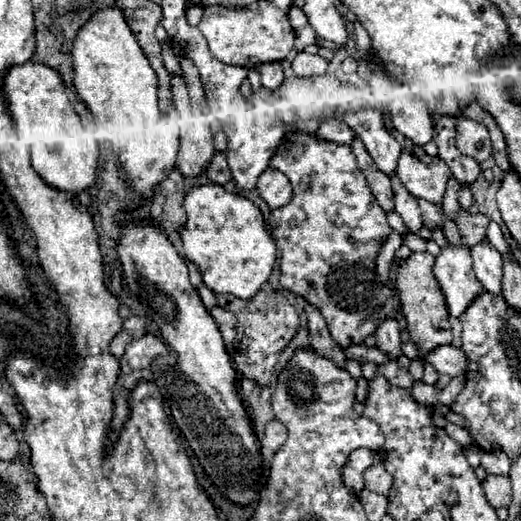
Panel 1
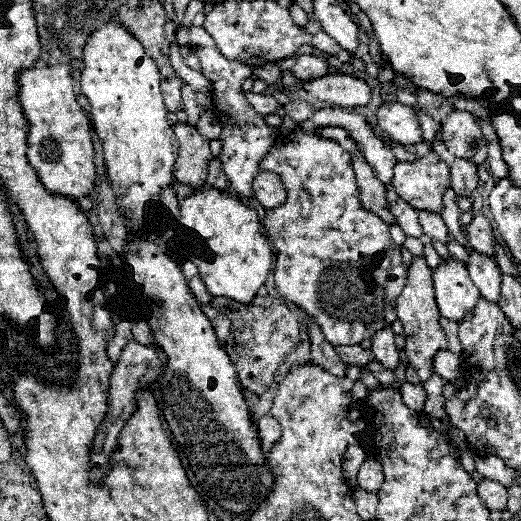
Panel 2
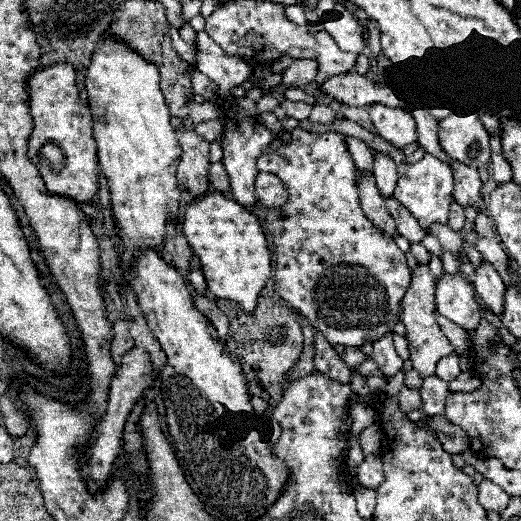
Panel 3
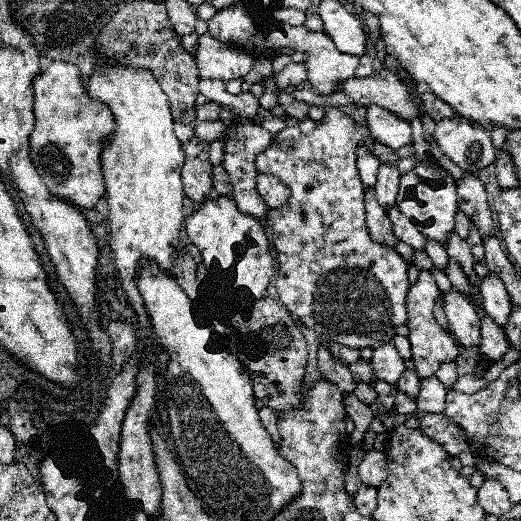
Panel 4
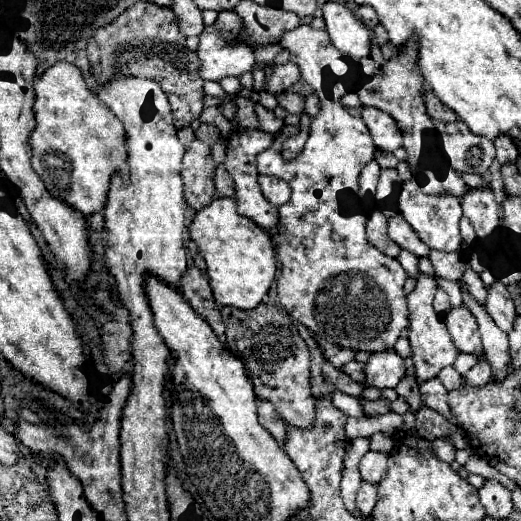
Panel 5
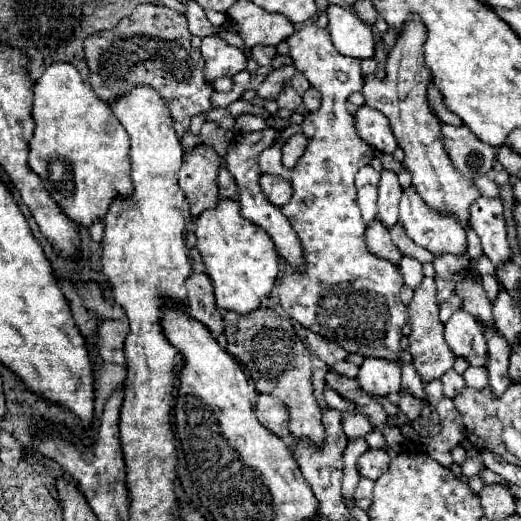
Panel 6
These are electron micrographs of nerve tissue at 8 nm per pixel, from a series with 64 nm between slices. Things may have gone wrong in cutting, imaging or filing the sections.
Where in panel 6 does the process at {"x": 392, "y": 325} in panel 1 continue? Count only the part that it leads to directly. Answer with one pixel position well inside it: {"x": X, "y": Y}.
{"x": 379, "y": 378}

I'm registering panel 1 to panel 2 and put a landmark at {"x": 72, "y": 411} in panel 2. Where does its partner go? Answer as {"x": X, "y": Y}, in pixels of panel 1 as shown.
{"x": 77, "y": 410}

